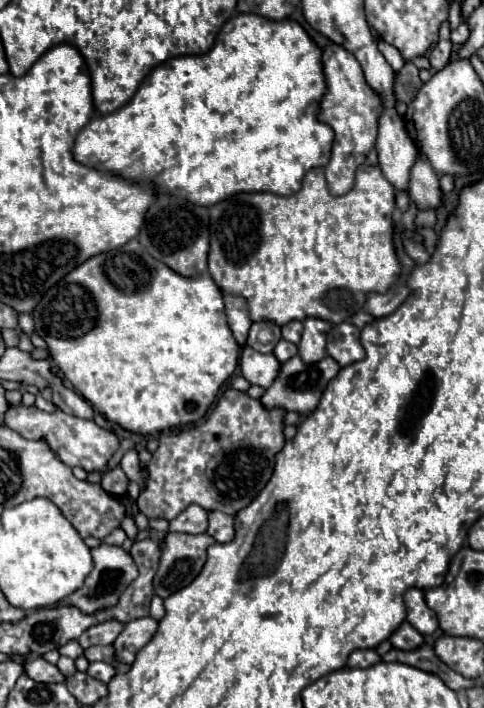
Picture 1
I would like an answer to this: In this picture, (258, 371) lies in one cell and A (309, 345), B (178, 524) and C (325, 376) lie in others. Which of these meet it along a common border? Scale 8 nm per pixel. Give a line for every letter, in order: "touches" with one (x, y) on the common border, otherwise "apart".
A: apart
B: apart
C: touches (275, 377)

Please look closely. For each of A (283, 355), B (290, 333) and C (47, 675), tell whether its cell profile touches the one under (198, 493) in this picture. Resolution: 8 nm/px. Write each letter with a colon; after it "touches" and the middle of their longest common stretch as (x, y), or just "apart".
A: apart
B: apart
C: apart

